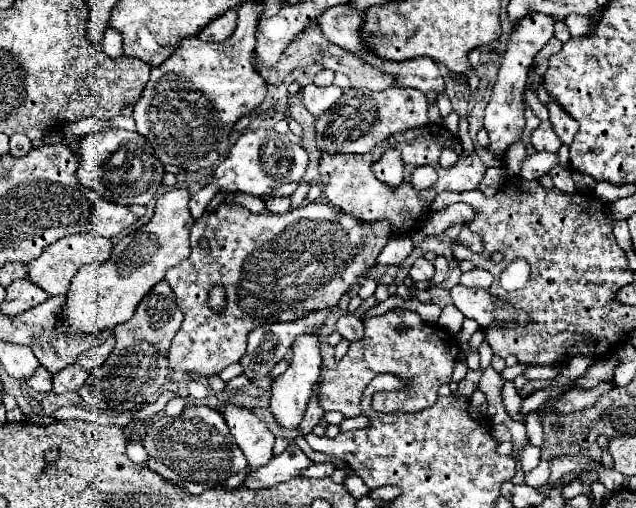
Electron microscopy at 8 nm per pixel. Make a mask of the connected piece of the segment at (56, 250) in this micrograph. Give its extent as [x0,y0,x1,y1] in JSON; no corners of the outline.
[28,232,114,296]

